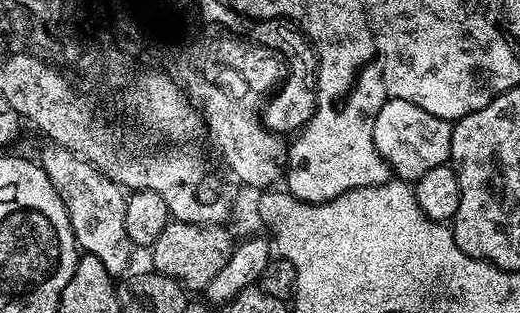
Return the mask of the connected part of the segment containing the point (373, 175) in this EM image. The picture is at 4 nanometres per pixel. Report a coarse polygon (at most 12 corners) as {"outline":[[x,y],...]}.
{"outline":[[337,113],[313,117],[287,149],[287,189],[318,205],[383,185],[379,163],[347,163]]}

